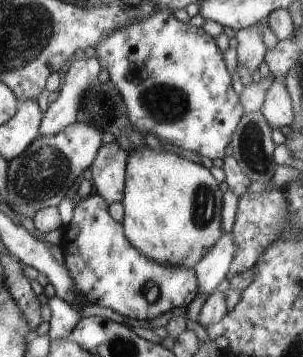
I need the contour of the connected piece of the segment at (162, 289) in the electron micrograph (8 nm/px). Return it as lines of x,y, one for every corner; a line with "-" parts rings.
98,194
90,195
90,197
87,196
85,199
76,199
76,207
73,211
72,219
64,228
59,246
61,247
62,252
64,252
66,269
68,269
70,277
74,279
74,289
76,289
78,293
82,293
82,295
88,295
88,299
96,301
96,303
92,303
91,301
87,303
101,307
108,307
113,311
120,313
122,316
132,319
133,321
156,319
156,317
160,317
160,315
164,315
164,313
168,313
168,311
172,311
172,309
176,309
176,307
187,308
188,305
190,305
190,302
194,299
196,291
198,291
198,287
196,287
196,285
198,285
198,283
196,283
197,275
194,275
194,268
182,267
182,265
163,265
162,263
156,263
154,259
148,259
148,257
144,255
139,248
136,248
130,242
126,236
126,232
124,231
123,223
116,222
110,216
110,213
108,212
108,204

